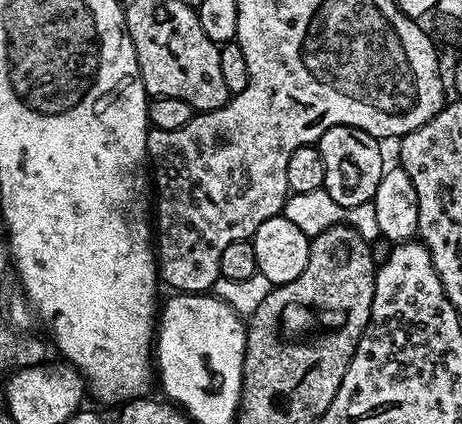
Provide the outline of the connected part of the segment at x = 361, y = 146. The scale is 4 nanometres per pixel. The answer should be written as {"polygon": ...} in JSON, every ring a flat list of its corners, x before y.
{"polygon":[[335,125,320,136,318,148,322,155,322,167,326,167,323,189,344,209,358,207,360,203,366,203,375,197,386,168,380,145,377,138,349,125]]}

